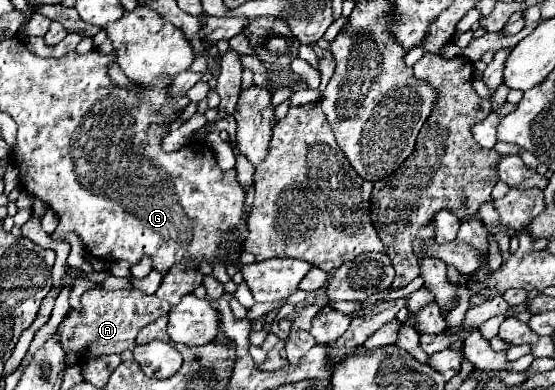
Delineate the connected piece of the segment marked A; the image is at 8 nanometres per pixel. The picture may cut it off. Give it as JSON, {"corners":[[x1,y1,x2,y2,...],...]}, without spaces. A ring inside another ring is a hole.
{"corners":[[90,289,82,295,82,313,70,311,60,325,60,345,64,351,76,351,80,359,98,357,98,355,121,354,126,349,134,349,136,335,142,327,156,321,162,315,168,315,170,303,162,301,156,295,146,295,134,289,120,291,102,291]]}

